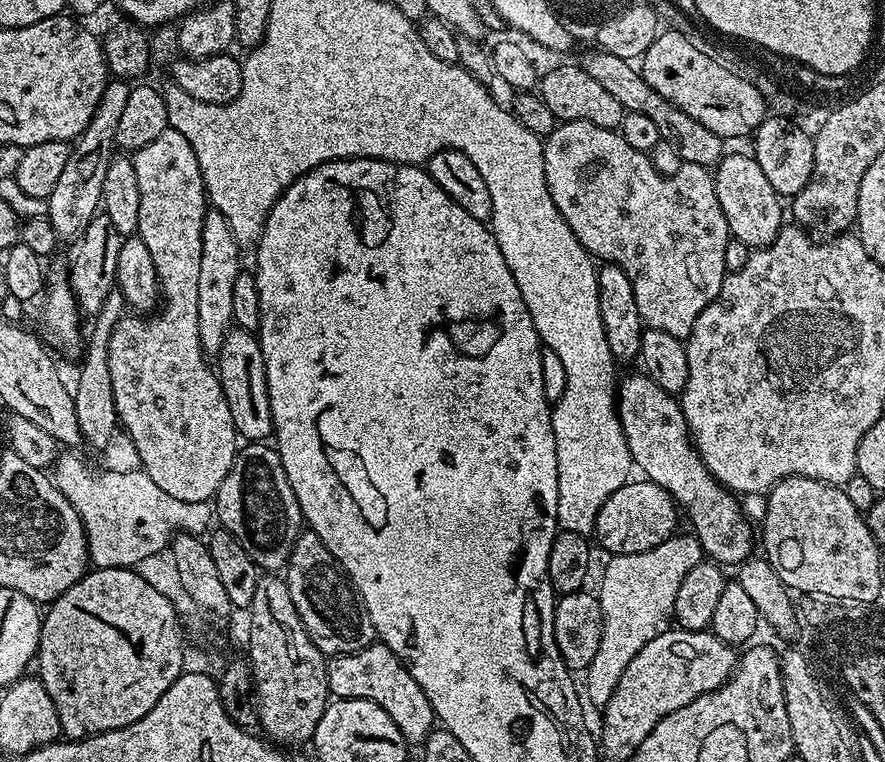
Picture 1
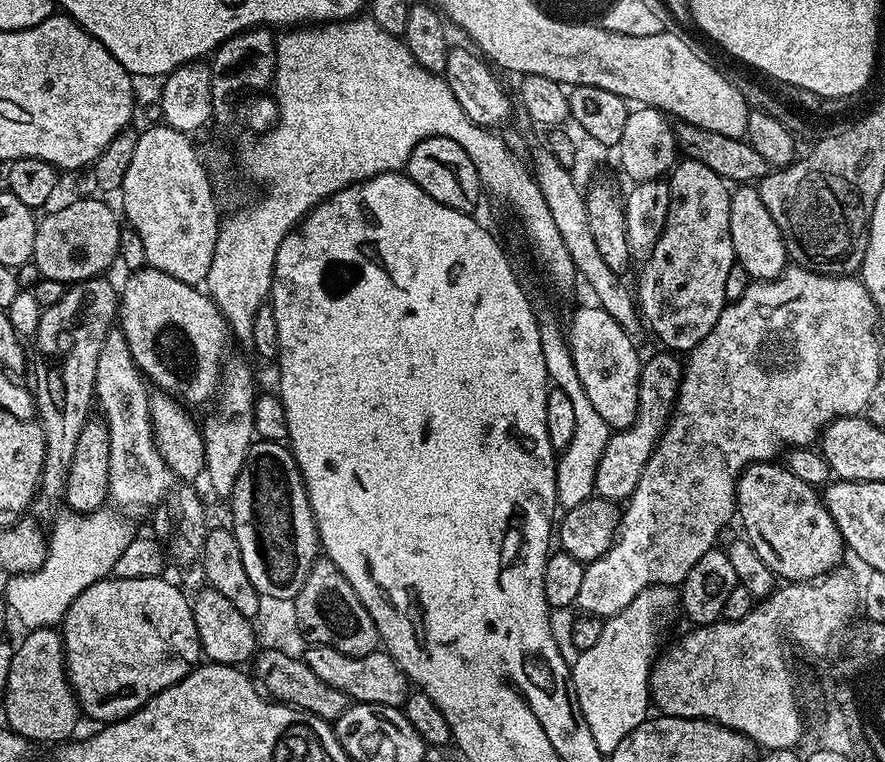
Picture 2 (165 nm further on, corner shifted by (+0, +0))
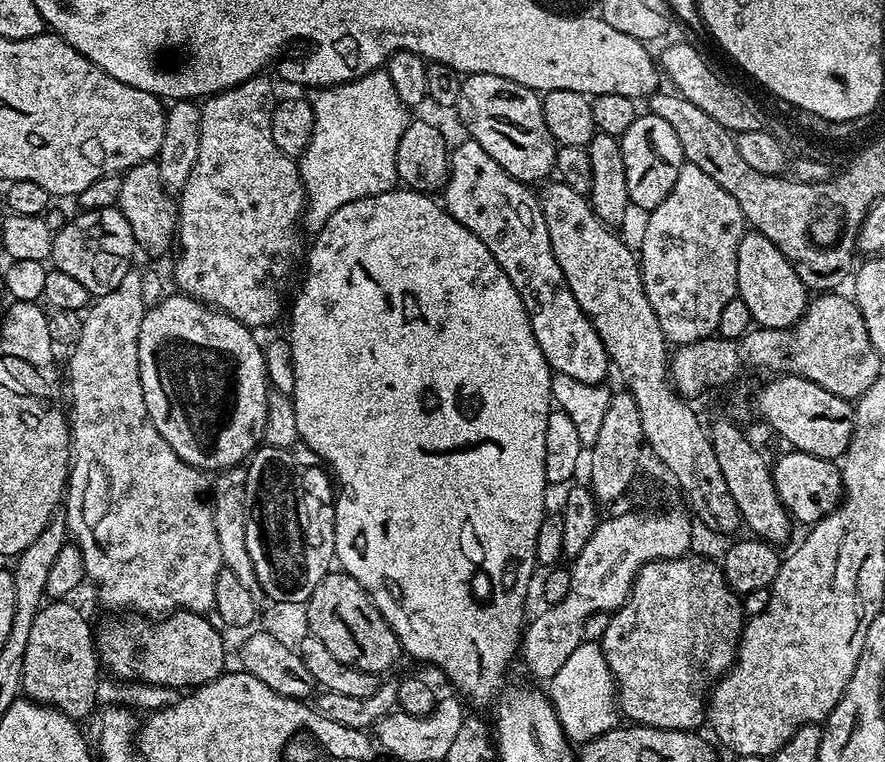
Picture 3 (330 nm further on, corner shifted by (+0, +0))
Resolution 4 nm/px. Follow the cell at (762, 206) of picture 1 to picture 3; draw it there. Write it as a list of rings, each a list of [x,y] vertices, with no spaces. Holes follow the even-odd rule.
[[[745,231],[738,242],[738,278],[736,279],[738,299],[750,306],[753,321],[761,328],[791,328],[798,323],[810,301],[809,289],[798,278],[791,260],[787,260],[760,232]]]

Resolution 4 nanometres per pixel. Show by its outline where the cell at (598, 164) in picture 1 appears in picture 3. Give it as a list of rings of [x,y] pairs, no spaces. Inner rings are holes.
[[[686,162],[678,174],[678,182],[674,182],[674,190],[670,190],[668,197],[657,208],[651,209],[647,216],[648,225],[644,228],[644,245],[638,248],[638,259],[642,265],[646,298],[649,299],[650,306],[653,307],[654,314],[657,315],[662,334],[665,336],[667,343],[672,346],[694,343],[695,340],[711,337],[716,332],[718,318],[722,314],[723,308],[726,307],[726,302],[737,299],[738,296],[736,290],[738,242],[744,237],[746,231],[746,221],[738,202],[734,202],[734,198],[730,198],[730,194],[726,194],[726,190],[722,190],[722,186],[718,186],[718,182],[714,182],[714,178],[707,176],[703,170],[698,170],[698,166]]]

